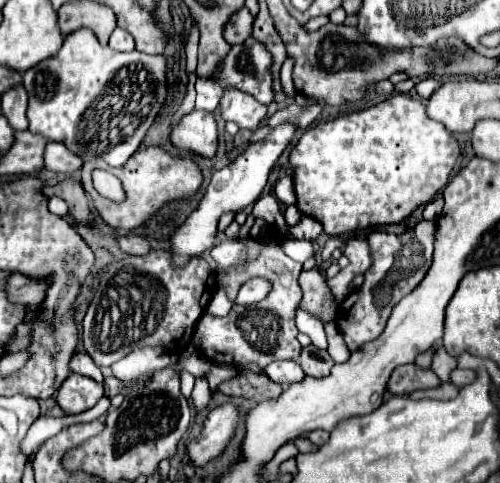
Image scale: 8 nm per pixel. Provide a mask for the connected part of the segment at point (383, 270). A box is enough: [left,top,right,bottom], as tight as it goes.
[336,219,438,351]

